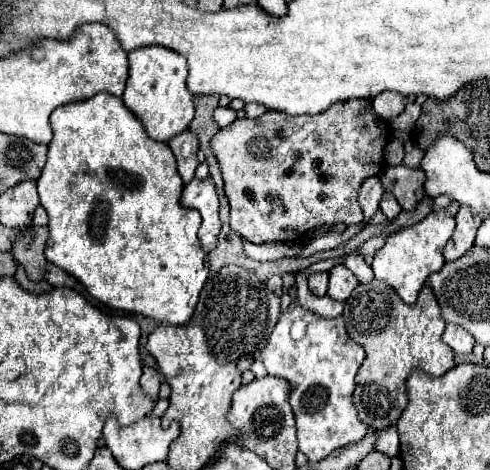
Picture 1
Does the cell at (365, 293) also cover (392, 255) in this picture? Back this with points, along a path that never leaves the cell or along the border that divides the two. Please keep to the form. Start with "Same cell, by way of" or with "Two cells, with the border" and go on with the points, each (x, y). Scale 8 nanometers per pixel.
Two cells, with the border (374, 279), (389, 284), (406, 304), (414, 304), (418, 299), (420, 290), (426, 284)

